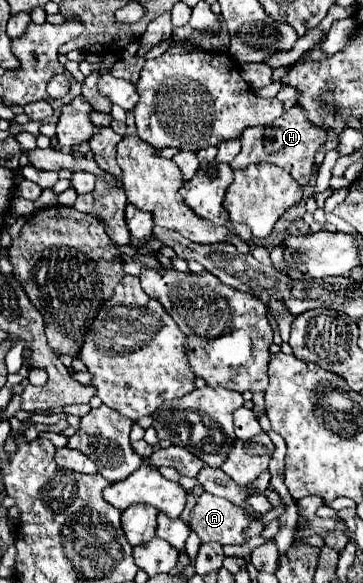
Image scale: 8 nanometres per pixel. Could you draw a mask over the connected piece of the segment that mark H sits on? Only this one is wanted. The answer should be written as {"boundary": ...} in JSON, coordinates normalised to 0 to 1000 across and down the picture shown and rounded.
{"boundary":[[[810,178],[771,202],[760,202],[760,209],[738,216],[678,220],[661,233],[667,257],[634,285],[639,292],[667,292],[700,278],[744,278],[782,288],[829,319],[848,317],[860,305],[865,268],[893,250],[898,237],[898,223],[882,223],[882,216],[860,216],[860,209],[837,202],[837,189],[826,189],[826,178]]]}

